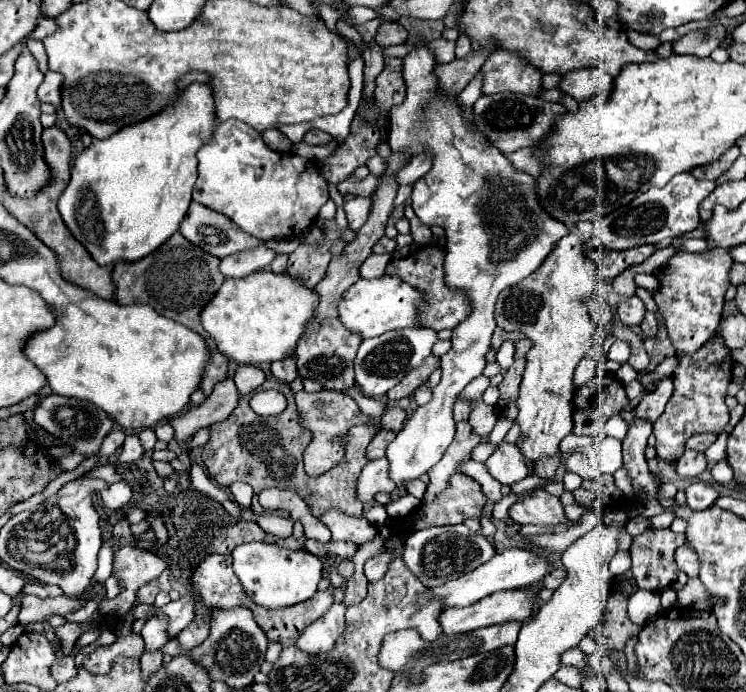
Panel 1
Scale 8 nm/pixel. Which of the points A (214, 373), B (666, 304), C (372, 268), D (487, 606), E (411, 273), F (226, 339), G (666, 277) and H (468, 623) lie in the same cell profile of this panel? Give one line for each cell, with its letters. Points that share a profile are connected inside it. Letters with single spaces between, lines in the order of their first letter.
A
B G
C
D H
E
F

